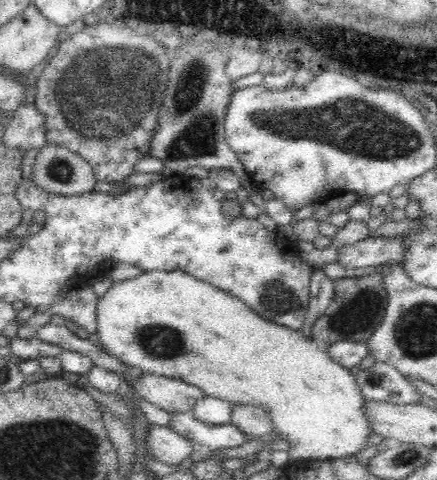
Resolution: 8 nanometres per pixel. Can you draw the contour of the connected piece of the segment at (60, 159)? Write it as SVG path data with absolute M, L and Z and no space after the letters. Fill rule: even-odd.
M46 144L37 152L32 180L42 191L71 197L90 192L97 178L80 155L64 146Z

